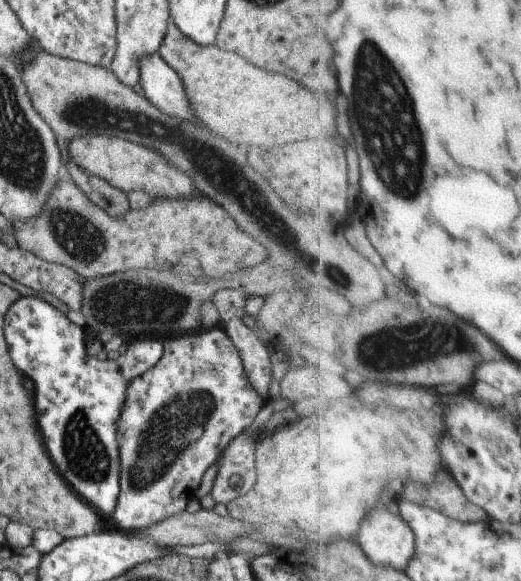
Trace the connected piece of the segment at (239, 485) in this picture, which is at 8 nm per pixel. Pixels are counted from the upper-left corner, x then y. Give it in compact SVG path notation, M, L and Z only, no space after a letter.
M270 402L266 403L260 414L256 416L256 420L246 428L241 434L238 434L230 443L225 447L225 450L219 455L218 472L216 472L216 478L214 478L214 487L212 488L212 499L217 504L227 505L236 501L240 496L244 496L256 482L257 470L255 460L255 443L252 440L252 434L254 430L266 424L272 416L273 410L269 405Z

